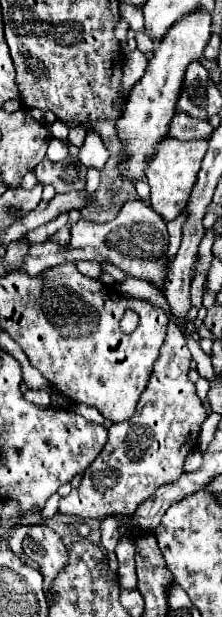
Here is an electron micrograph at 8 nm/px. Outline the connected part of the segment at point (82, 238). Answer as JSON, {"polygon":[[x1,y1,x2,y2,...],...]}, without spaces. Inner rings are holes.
{"polygon":[[132,199,122,205,118,217,110,223,94,223,94,221,86,221,86,219,76,221,72,225,72,237,70,237,68,247,54,243,54,241,44,241,44,243,32,245,22,267,26,273,38,275,46,267,54,267,64,261,72,261,72,263,110,261,110,263,118,265,122,271,126,271,130,277,152,279,152,283,156,283,156,287,162,289,162,279,166,279,166,269,162,269,164,257,166,257,166,247,168,247,168,231,166,231,164,219,156,211,152,211,152,207,148,203]]}

